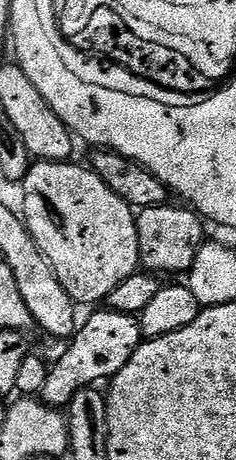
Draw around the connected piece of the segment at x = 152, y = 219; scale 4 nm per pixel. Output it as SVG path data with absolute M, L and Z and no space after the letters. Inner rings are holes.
M173 203L153 205L137 214L138 238L142 252L140 265L143 270L155 275L163 275L162 273L186 275L189 274L192 263L196 263L196 255L207 240L206 229L202 226L204 221L193 208L178 205Z

